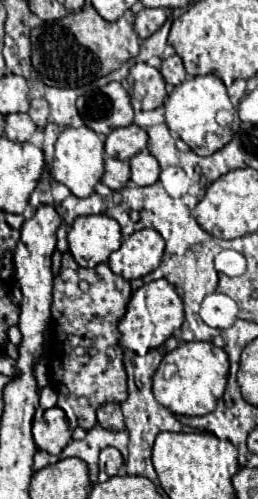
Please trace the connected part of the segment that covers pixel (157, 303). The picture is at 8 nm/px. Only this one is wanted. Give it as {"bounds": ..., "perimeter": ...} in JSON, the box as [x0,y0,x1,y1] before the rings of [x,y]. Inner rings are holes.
{"bounds":[119,280,183,356],"perimeter":[[[153,280],[149,284],[143,284],[139,290],[133,292],[127,310],[123,318],[119,320],[119,332],[121,332],[121,348],[139,356],[145,356],[149,350],[159,348],[181,324],[183,324],[183,302],[175,288],[165,280]]]}

